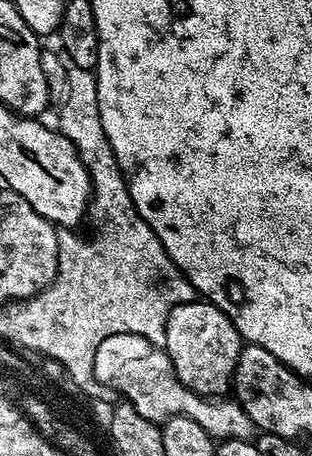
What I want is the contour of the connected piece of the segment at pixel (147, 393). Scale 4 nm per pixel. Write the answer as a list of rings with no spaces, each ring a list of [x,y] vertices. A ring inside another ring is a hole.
[[[153,351],[150,355],[139,357],[122,368],[118,378],[120,389],[124,392],[123,400],[133,405],[144,418],[155,423],[163,423],[173,415],[189,417],[201,425],[213,439],[249,440],[253,436],[254,426],[250,415],[235,399],[213,399],[203,397],[188,389],[176,378],[172,360],[163,351]]]

